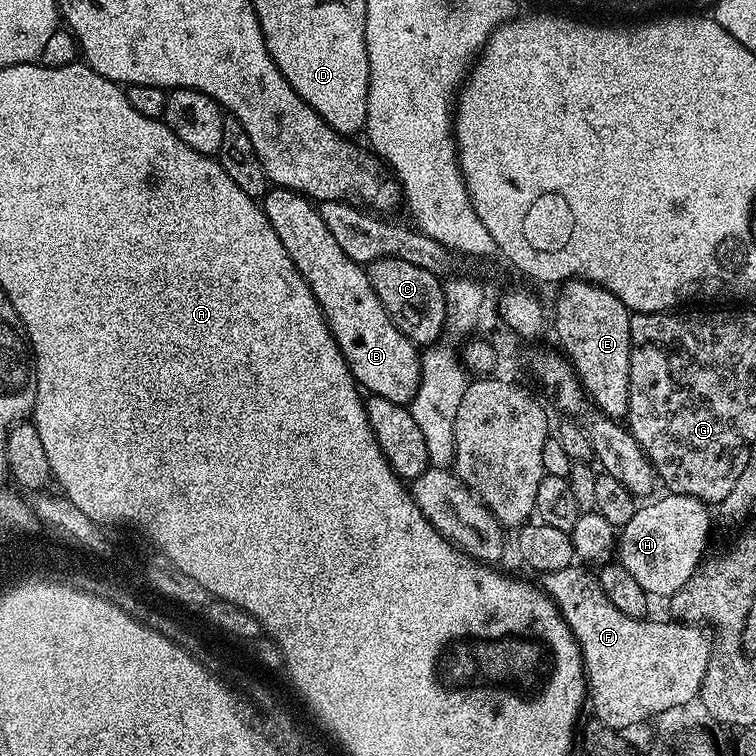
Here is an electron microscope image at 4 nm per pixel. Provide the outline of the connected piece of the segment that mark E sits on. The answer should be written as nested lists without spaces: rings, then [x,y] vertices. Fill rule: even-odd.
[[[566,280],[556,296],[556,340],[599,415],[623,421],[630,406],[630,313],[616,295],[588,280]]]

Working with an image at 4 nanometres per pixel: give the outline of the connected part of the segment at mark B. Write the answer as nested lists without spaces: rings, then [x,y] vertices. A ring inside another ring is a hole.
[[[273,187],[268,195],[263,197],[262,207],[270,226],[274,226],[274,234],[278,234],[282,246],[286,246],[286,254],[290,254],[298,274],[302,274],[302,278],[310,286],[324,320],[328,323],[328,329],[334,334],[357,385],[364,390],[372,388],[368,389],[371,395],[390,398],[390,402],[395,404],[411,405],[412,397],[418,394],[421,353],[412,341],[406,340],[396,325],[389,321],[386,310],[380,307],[378,294],[372,292],[370,278],[365,269],[356,265],[353,260],[348,260],[346,254],[340,252],[338,241],[332,237],[330,230],[324,228],[322,214],[317,205],[310,202],[308,197],[301,196],[299,192]]]

